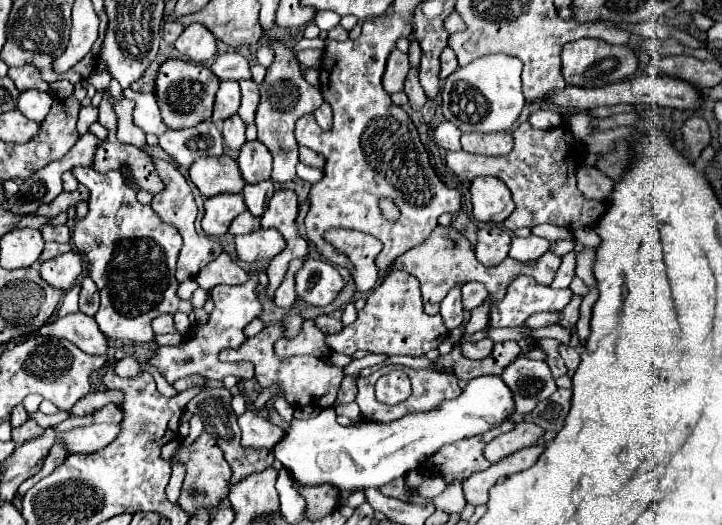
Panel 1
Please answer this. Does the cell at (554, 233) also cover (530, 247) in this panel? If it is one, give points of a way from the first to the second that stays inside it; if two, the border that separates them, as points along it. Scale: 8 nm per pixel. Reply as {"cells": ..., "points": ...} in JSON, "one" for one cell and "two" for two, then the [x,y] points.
{"cells":"two","points":[[531,234],[537,235],[538,237],[543,237],[544,239],[548,239],[548,241],[551,241],[551,243]]}

